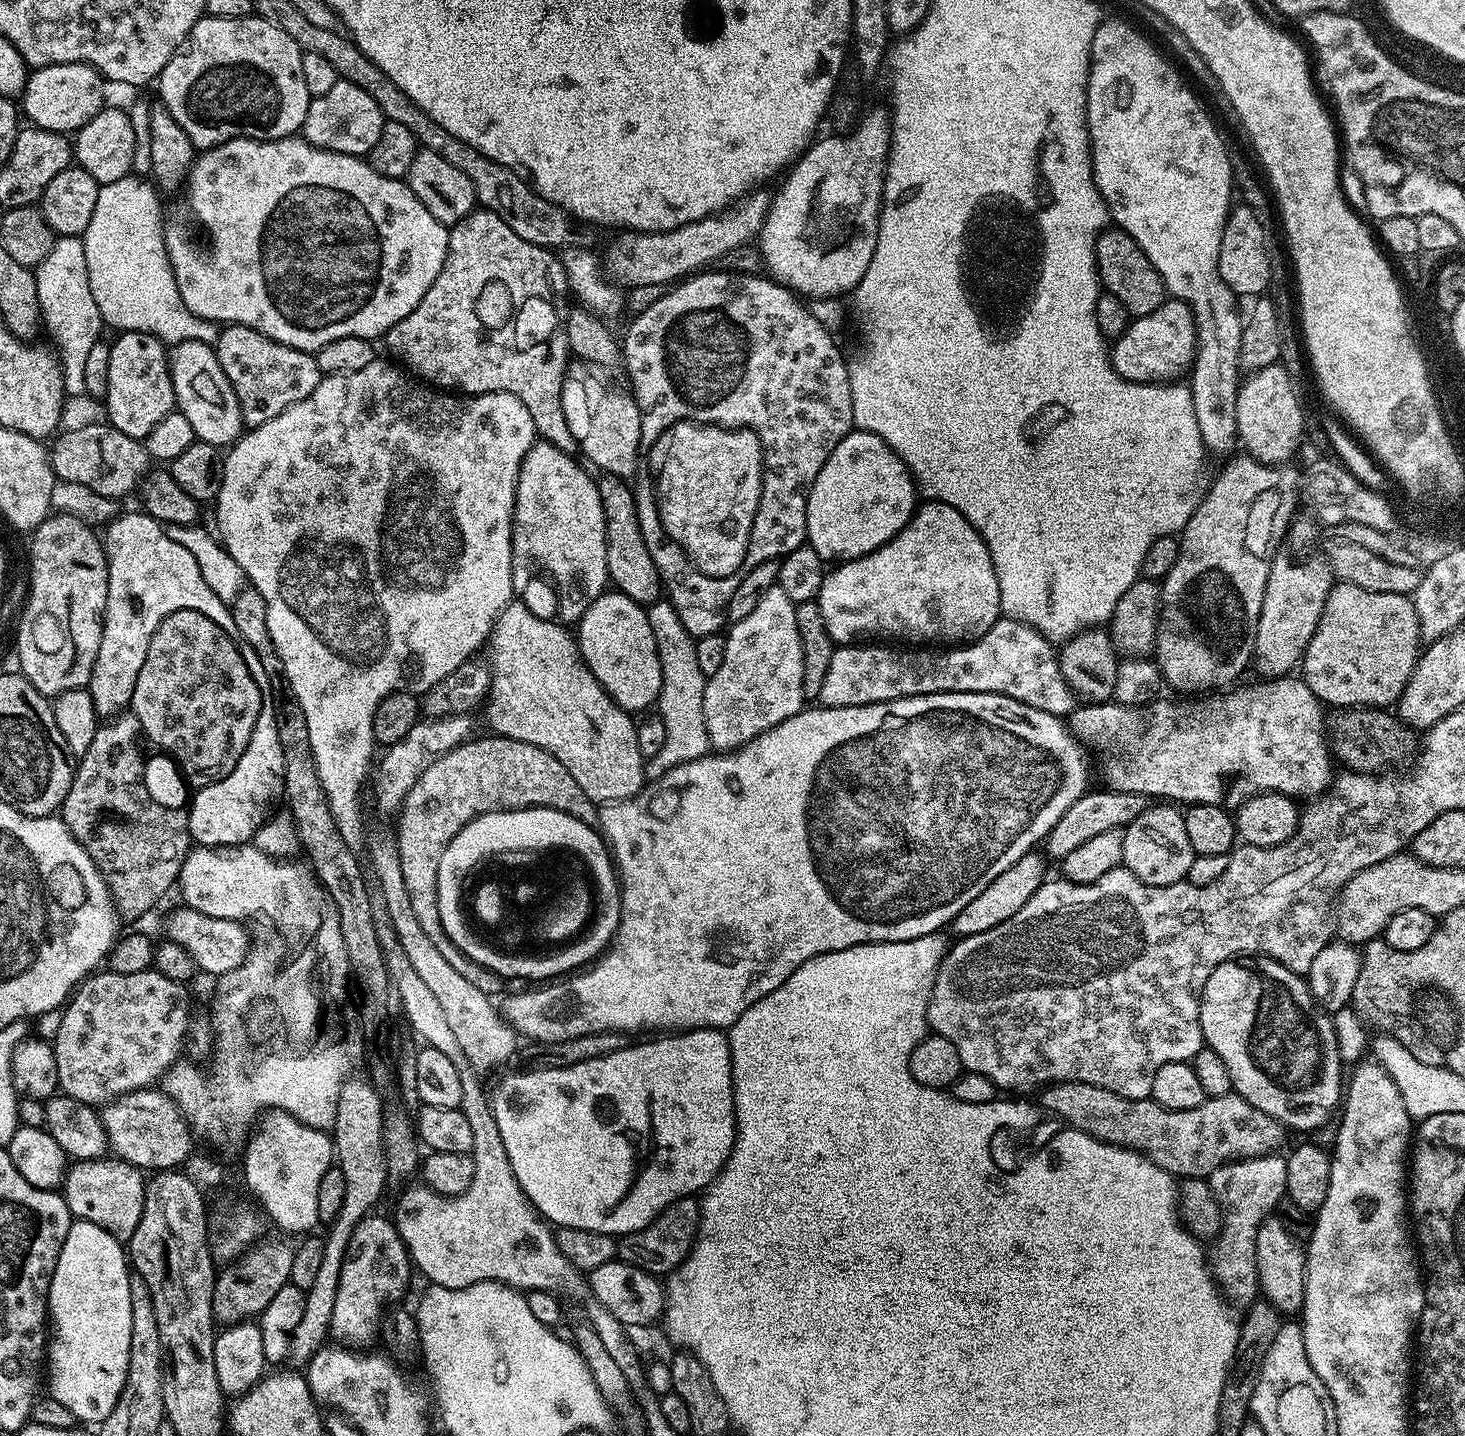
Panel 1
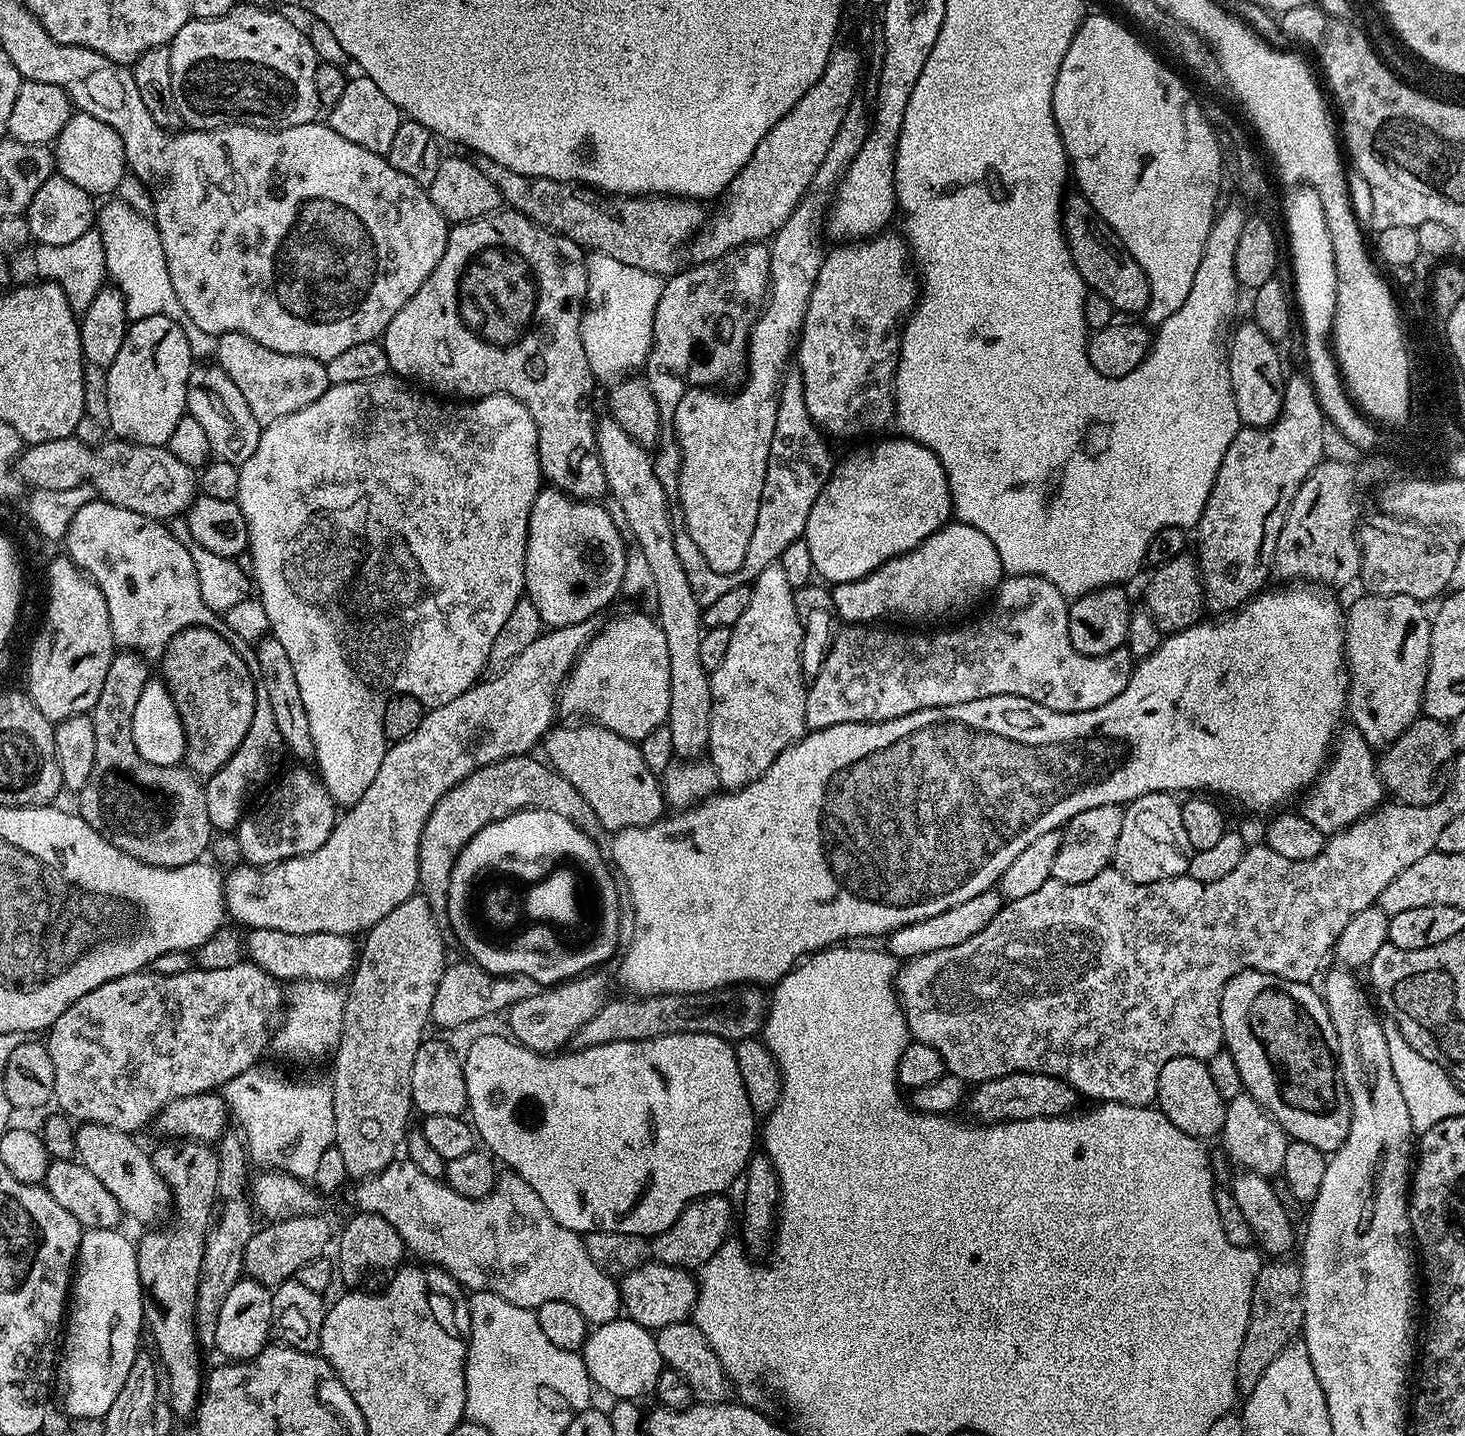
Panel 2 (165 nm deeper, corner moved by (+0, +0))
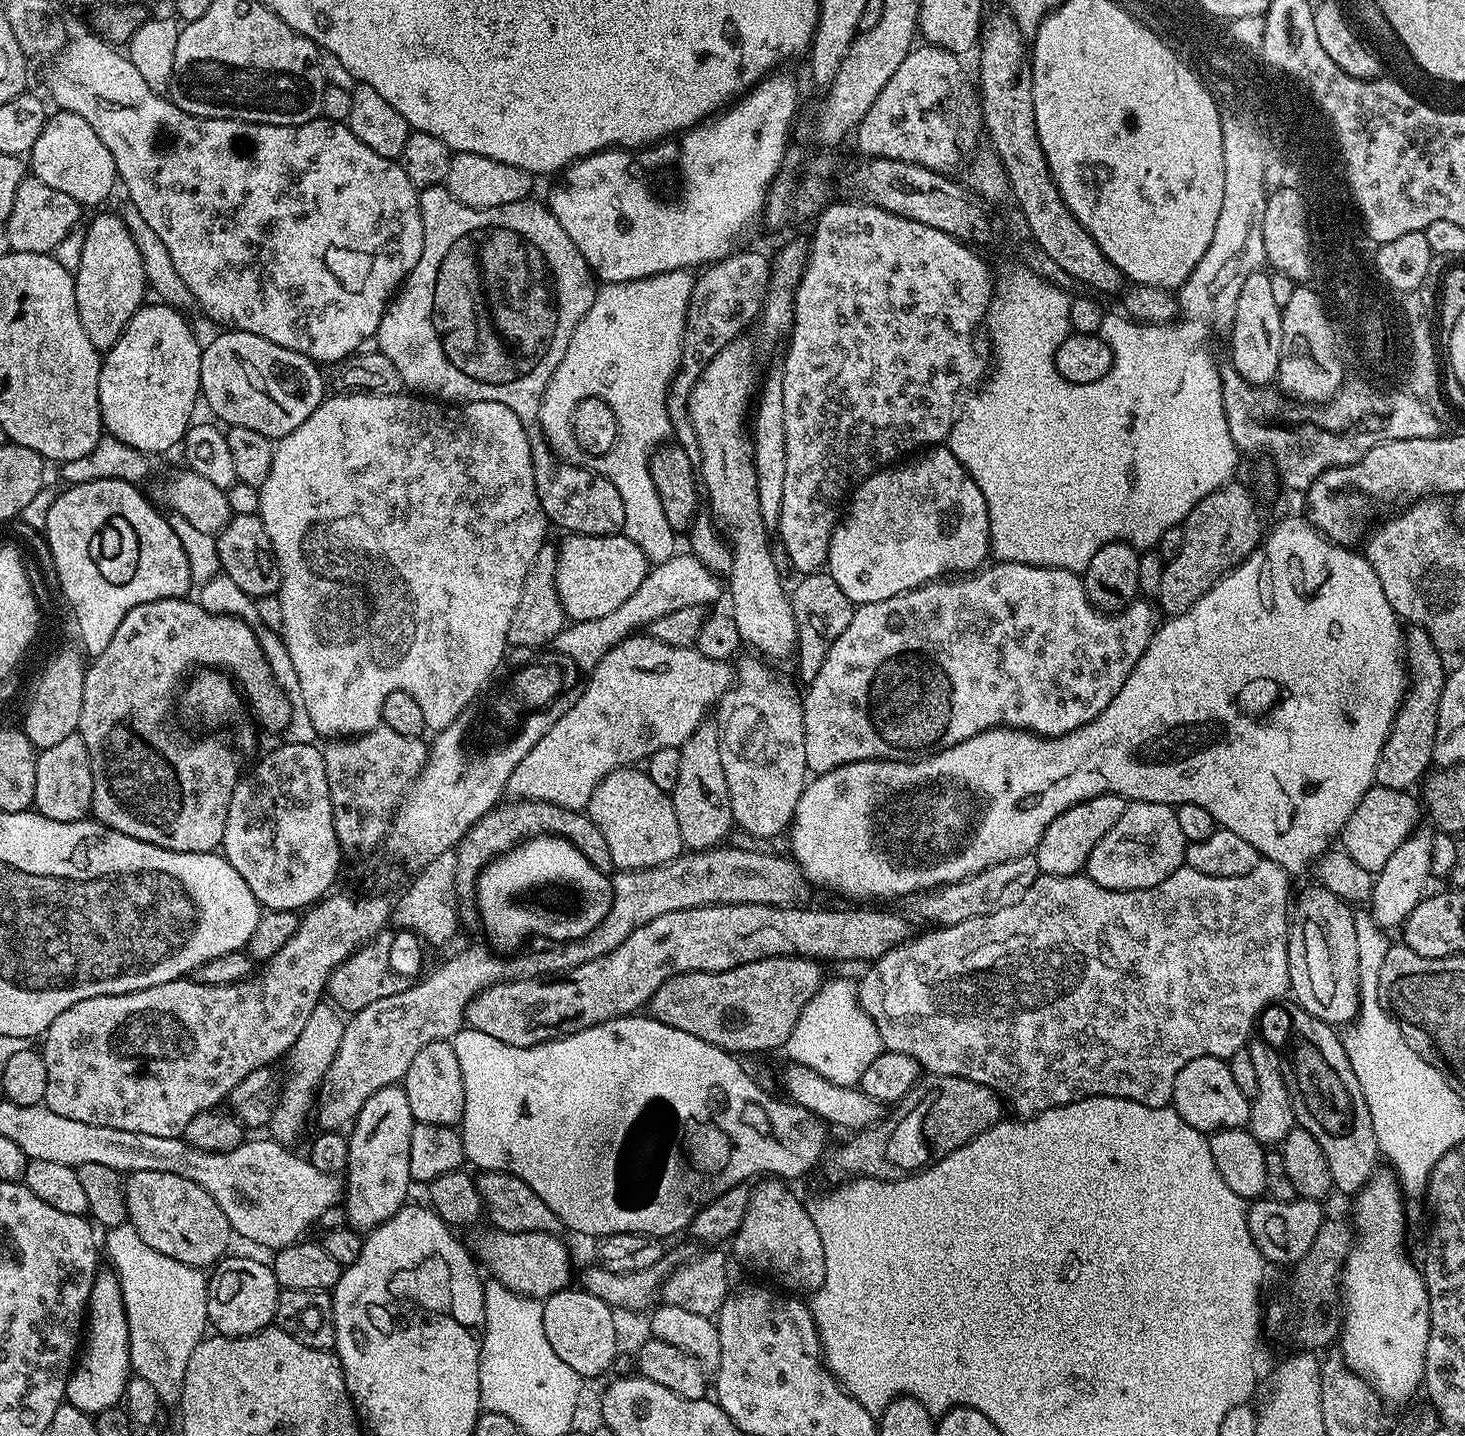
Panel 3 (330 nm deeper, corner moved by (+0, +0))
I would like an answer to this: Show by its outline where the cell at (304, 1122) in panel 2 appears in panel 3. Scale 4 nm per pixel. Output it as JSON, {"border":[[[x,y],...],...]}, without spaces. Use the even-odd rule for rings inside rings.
{"border":[[[321,1002],[316,1005],[306,1025],[302,1028],[297,1042],[291,1048],[286,1063],[288,1063],[288,1080],[283,1081],[277,1097],[276,1107],[272,1109],[269,1118],[268,1130],[271,1137],[283,1144],[293,1143],[292,1140],[299,1134],[304,1119],[309,1119],[314,1108],[315,1093],[323,1074],[330,1062],[334,1060],[340,1040],[342,1040],[345,1019],[329,1004]]]}

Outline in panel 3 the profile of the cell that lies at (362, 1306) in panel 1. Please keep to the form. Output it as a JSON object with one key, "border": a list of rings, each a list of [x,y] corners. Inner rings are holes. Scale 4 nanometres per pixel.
{"border":[[[400,1084],[374,1092],[353,1120],[348,1134],[343,1209],[347,1225],[356,1232],[371,1232],[407,1203],[408,1190],[413,1183],[410,1174],[410,1134],[414,1124],[410,1102]]]}

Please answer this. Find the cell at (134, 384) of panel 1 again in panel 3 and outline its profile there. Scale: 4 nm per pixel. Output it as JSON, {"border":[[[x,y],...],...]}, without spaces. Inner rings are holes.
{"border":[[[161,302],[145,303],[130,318],[126,330],[114,342],[114,346],[103,353],[98,378],[100,419],[107,435],[113,436],[132,446],[135,450],[154,454],[168,452],[179,445],[193,423],[192,411],[200,394],[200,353],[201,341],[196,341],[190,325],[184,321],[183,311],[177,311]]]}

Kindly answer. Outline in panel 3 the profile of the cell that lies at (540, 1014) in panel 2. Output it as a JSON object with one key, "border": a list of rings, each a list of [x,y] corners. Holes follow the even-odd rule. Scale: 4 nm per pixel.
{"border":[[[708,904],[704,908],[687,908],[686,910],[674,910],[670,914],[662,914],[662,918],[654,918],[646,922],[646,926],[638,926],[622,946],[618,946],[610,954],[602,954],[594,958],[592,962],[586,962],[578,966],[574,971],[561,975],[559,978],[541,978],[539,980],[524,981],[500,981],[490,985],[477,993],[468,1004],[465,1010],[465,1021],[467,1027],[474,1030],[482,1030],[482,1034],[490,1034],[490,1038],[498,1038],[498,1042],[506,1042],[510,1046],[534,1046],[547,1040],[556,1040],[560,1036],[569,1036],[578,1030],[586,1030],[590,1026],[598,1026],[607,1020],[613,1020],[619,1016],[630,1016],[639,1013],[641,1009],[651,1000],[652,995],[670,978],[677,976],[679,972],[721,972],[730,970],[734,966],[742,966],[746,962],[758,962],[762,958],[774,958],[775,956],[802,956],[805,960],[864,960],[871,962],[882,954],[894,950],[913,935],[913,921],[907,915],[899,916],[896,912],[882,912],[878,906],[860,906],[864,908],[804,908],[808,906],[789,906],[787,908],[775,908],[773,904]]]}

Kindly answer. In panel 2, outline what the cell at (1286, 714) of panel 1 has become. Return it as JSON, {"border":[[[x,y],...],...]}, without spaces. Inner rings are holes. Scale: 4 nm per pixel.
{"border":[[[1354,726],[1349,727],[1349,732],[1345,734],[1344,741],[1342,740],[1343,736],[1335,745],[1334,758],[1327,761],[1324,771],[1303,793],[1304,805],[1299,805],[1298,808],[1306,822],[1314,822],[1314,826],[1318,826],[1318,830],[1325,834],[1348,828],[1363,816],[1375,812],[1386,800],[1386,789],[1380,781],[1377,757],[1362,738],[1360,731]]]}

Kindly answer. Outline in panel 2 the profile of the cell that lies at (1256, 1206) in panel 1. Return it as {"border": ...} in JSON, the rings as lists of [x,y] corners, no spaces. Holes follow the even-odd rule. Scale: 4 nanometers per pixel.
{"border":[[[1242,1091],[1238,1098],[1227,1101],[1224,1109],[1223,1140],[1224,1148],[1228,1151],[1229,1158],[1237,1164],[1237,1169],[1256,1172],[1269,1178],[1283,1173],[1286,1146],[1290,1143],[1290,1137],[1282,1125],[1249,1092]]]}

